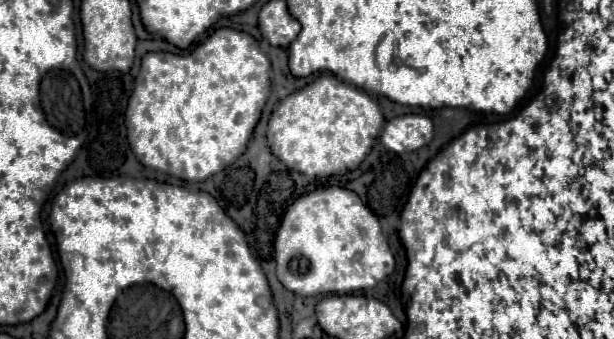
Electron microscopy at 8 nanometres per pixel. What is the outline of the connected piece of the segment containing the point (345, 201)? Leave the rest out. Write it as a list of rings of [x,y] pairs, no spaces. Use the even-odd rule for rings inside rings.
[[[335,185],[301,195],[289,205],[277,231],[275,261],[285,289],[303,297],[371,289],[395,269],[395,257],[375,213],[355,191]]]

